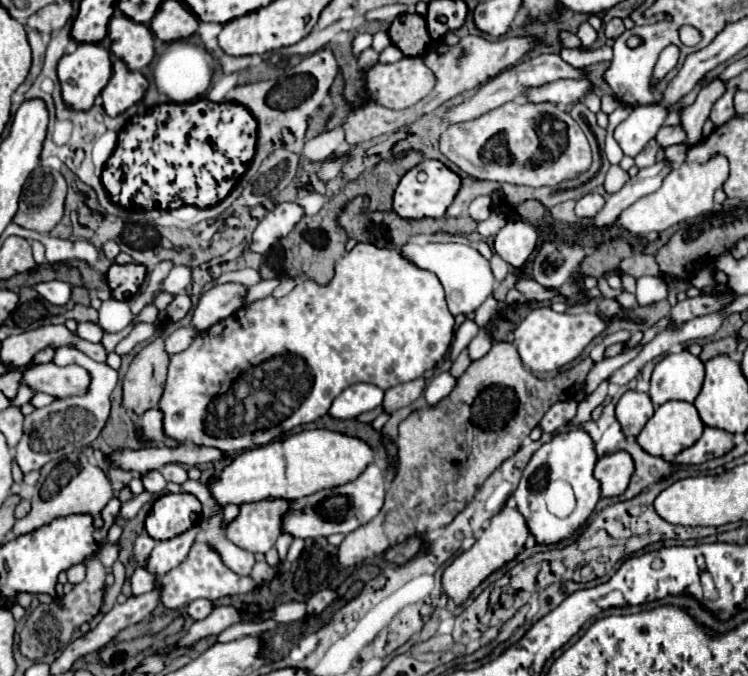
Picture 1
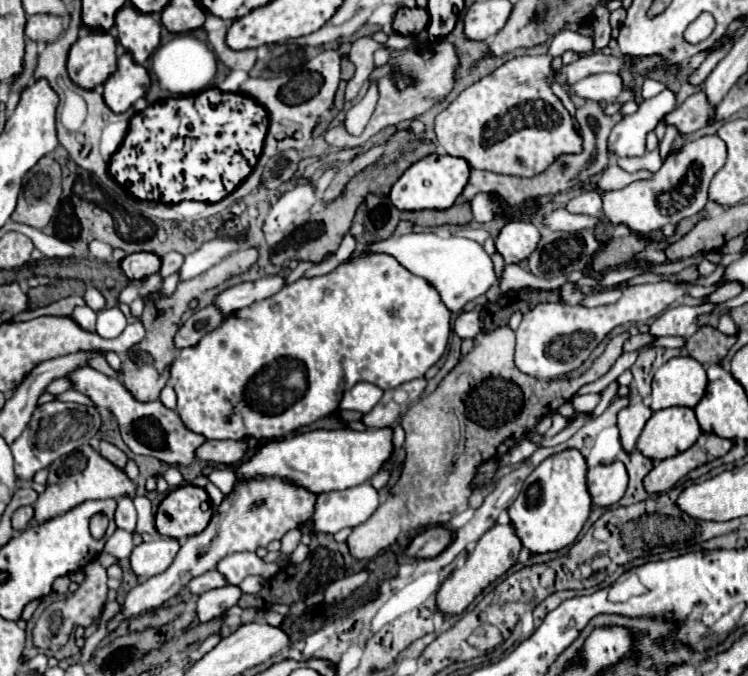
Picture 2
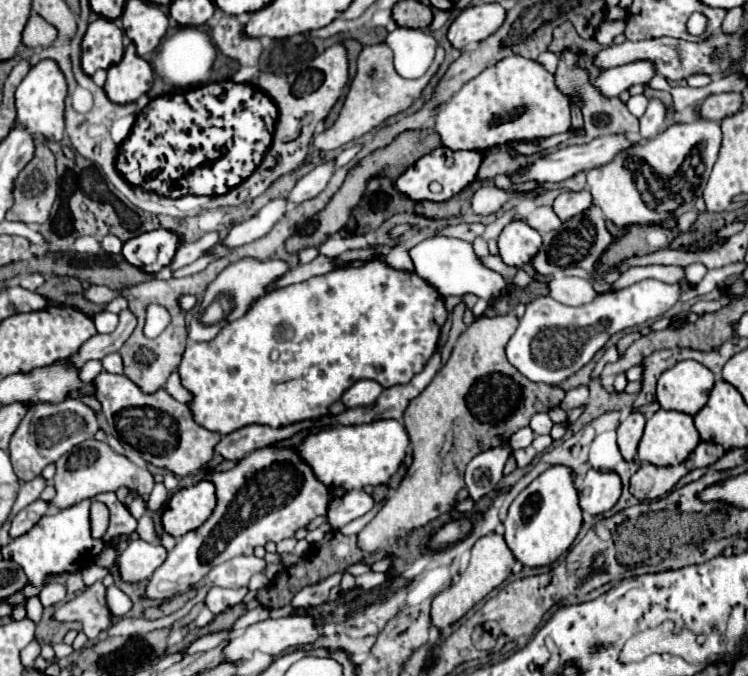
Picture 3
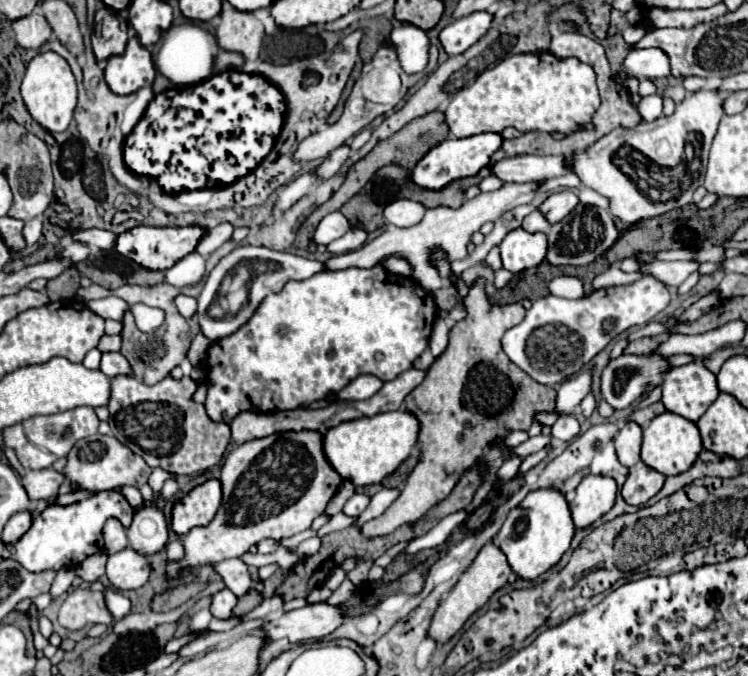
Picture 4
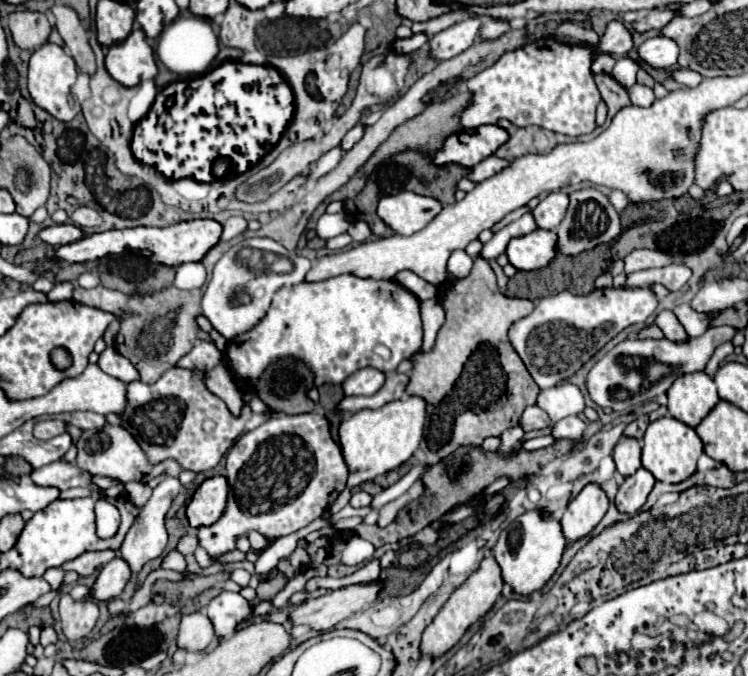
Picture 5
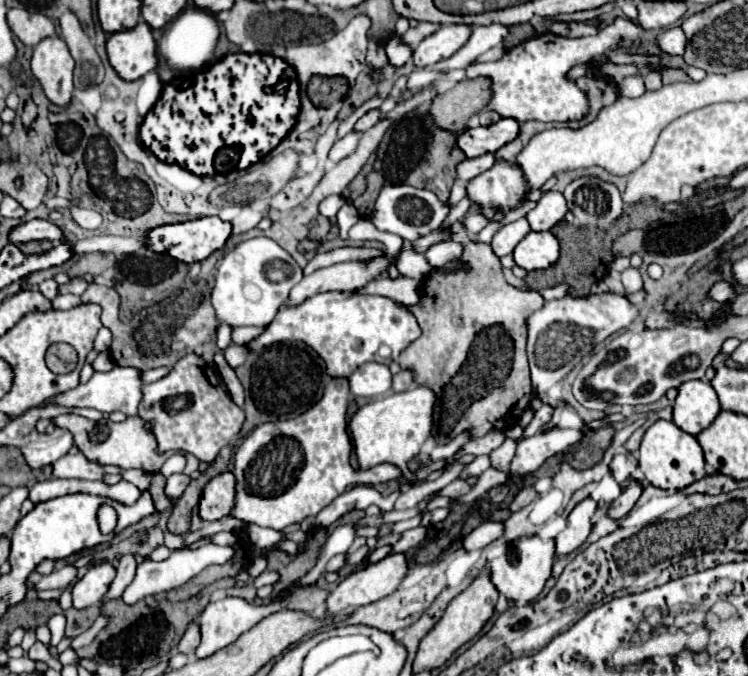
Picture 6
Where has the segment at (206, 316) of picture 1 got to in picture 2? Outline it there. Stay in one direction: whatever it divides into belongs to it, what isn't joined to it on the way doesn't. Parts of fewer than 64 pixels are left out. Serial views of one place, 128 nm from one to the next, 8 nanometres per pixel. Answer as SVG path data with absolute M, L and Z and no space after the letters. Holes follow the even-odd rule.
M282 274L268 276L268 278L262 278L256 282L244 282L244 284L228 288L220 296L216 296L214 306L218 306L224 314L232 314L240 308L246 308L258 300L264 300L264 298L276 294L284 286L286 286L286 278Z

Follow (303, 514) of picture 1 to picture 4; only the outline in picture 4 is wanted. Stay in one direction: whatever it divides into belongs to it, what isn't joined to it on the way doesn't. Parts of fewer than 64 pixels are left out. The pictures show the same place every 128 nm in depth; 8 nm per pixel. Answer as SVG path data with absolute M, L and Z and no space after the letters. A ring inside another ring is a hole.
M354 494L354 496L346 502L344 512L346 512L348 516L358 516L358 514L362 514L362 512L366 510L368 502L370 502L370 498L368 498L366 494Z

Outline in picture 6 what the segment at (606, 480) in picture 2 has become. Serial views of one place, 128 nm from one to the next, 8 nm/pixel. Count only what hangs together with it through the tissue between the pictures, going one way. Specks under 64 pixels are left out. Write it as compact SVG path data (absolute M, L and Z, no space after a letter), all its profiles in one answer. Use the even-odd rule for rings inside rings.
M586 498L570 512L568 526L556 536L556 556L566 556L586 542L592 528L590 518L596 512L596 506L598 504L592 498Z

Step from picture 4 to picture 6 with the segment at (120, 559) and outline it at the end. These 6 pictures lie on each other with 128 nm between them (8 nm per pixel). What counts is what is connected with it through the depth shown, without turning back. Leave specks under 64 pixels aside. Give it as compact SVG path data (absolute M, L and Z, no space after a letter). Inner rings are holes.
M100 564L90 568L82 580L72 586L72 604L76 610L84 610L88 606L100 604L106 594L110 582L116 576L116 568L112 564Z

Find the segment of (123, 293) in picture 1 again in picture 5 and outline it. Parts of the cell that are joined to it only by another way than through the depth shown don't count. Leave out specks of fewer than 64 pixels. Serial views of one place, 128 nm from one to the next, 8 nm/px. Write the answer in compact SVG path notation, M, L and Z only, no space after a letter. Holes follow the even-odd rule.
M188 220L188 222L178 222L166 228L128 228L128 230L108 230L102 234L90 234L84 236L72 244L56 246L54 248L54 258L72 264L72 262L90 262L90 260L100 260L108 254L126 254L134 250L148 250L148 256L152 262L158 264L168 264L168 266L180 266L186 262L200 262L210 248L214 248L220 240L222 234L222 224L216 220Z

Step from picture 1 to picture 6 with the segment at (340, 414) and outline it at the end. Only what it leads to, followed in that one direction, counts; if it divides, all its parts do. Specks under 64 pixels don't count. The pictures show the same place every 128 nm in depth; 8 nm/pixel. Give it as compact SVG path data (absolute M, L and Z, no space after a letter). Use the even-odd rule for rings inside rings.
M362 364L350 376L350 392L362 398L378 398L392 392L392 374L386 364Z

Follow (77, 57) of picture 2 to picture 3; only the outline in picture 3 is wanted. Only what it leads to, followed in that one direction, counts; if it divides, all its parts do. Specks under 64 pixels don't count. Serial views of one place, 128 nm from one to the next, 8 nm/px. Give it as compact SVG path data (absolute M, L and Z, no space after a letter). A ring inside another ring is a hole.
M96 18L82 40L82 68L86 74L94 74L98 68L110 68L118 64L124 54L124 32L114 20Z

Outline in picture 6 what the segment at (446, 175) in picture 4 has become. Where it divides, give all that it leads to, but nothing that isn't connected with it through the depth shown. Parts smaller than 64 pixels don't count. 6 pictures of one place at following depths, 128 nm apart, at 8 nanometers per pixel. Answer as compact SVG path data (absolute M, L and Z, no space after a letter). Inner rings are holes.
M502 118L490 126L468 128L458 136L458 146L468 158L476 158L488 152L496 152L504 144L512 142L518 136L520 122L512 118Z

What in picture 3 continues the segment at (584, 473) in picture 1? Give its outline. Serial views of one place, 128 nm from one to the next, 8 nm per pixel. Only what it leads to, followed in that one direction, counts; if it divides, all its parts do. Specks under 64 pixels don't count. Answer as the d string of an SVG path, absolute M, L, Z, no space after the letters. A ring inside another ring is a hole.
M552 466L510 504L504 520L504 540L522 566L540 568L552 564L558 556L568 552L578 536L580 524L582 510L578 506L578 490L574 488L572 470L568 466Z

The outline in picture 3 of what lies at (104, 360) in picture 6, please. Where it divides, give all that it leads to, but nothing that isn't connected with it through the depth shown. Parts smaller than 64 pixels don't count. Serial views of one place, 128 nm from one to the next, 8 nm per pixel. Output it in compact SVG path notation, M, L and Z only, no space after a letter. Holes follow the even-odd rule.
M114 352L114 354L104 356L102 366L104 366L104 370L106 370L106 372L120 374L120 372L122 372L122 358L120 358L120 354L118 354L118 352Z

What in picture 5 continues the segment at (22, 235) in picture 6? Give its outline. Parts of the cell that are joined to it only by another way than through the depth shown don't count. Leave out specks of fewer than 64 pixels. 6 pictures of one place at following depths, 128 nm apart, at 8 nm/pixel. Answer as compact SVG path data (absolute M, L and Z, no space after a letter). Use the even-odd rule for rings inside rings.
M58 224L58 226L48 226L48 228L40 230L38 238L44 240L46 244L62 246L62 244L70 244L70 242L84 238L84 232L72 224Z

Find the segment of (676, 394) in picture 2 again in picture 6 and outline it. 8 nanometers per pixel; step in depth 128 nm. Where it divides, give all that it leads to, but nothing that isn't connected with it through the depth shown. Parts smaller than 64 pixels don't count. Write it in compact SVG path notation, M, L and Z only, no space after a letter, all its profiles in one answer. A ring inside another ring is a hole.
M688 380L678 390L680 394L674 400L674 424L692 436L698 436L718 416L718 396L714 388L702 380Z

